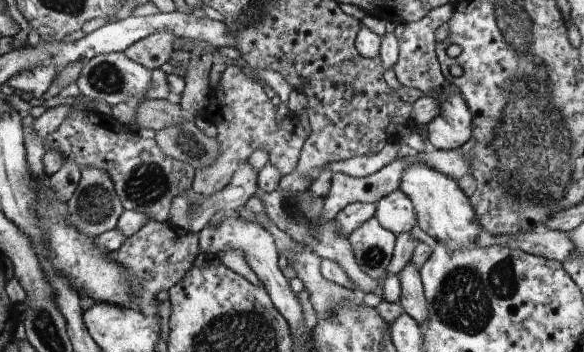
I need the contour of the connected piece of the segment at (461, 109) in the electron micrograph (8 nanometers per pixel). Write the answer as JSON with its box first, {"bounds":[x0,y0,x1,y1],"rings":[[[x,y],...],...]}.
{"bounds":[426,90,473,150],"rings":[[[448,90],[441,95],[433,93],[441,103],[441,112],[427,125],[426,138],[438,150],[455,150],[462,147],[466,141],[473,137],[473,116],[468,104],[461,93],[450,93]]]}

